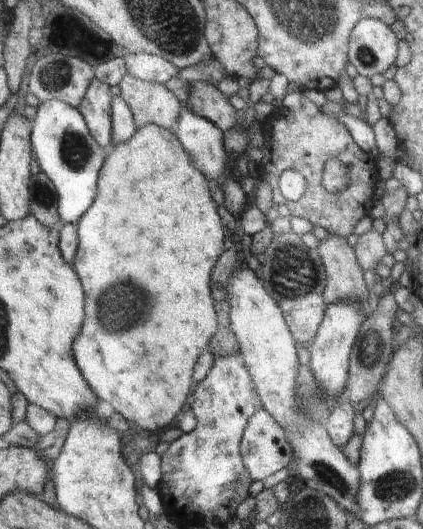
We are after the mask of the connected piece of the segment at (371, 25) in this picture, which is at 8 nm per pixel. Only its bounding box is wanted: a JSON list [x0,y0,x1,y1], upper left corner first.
[350,18,401,78]

